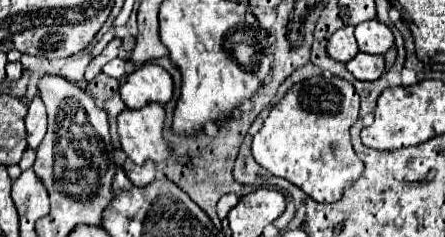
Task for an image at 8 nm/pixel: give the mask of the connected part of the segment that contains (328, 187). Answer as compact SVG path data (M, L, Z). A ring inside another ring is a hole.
M315 75L295 83L283 99L273 105L259 133L253 135L253 159L275 177L297 185L317 203L337 201L345 185L355 181L363 171L363 163L353 151L349 135L359 115L359 101L355 87L341 77Z

